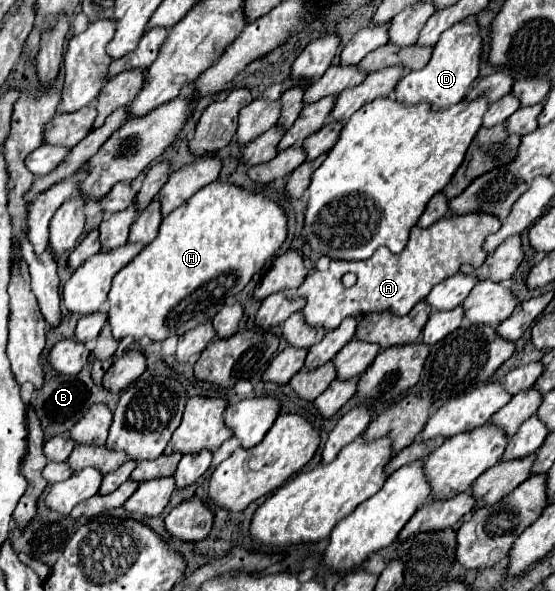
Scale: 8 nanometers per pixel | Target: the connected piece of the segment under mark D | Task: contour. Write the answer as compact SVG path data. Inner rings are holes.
M476 17L462 19L460 23L452 25L448 31L442 33L426 67L418 69L418 71L408 71L408 75L404 75L398 81L398 85L394 89L394 97L404 103L418 103L418 101L432 103L434 109L454 105L466 97L466 93L470 91L470 85L478 77L480 57L482 57L480 25L478 25Z

